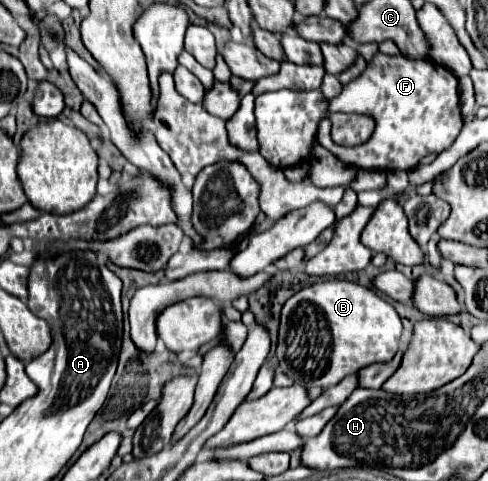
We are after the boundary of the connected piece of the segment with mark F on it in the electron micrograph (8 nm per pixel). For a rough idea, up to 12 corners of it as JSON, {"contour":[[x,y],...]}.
{"contour":[[380,51],[328,101],[370,115],[356,147],[318,125],[346,165],[410,171],[464,125],[458,79],[432,59]]}

